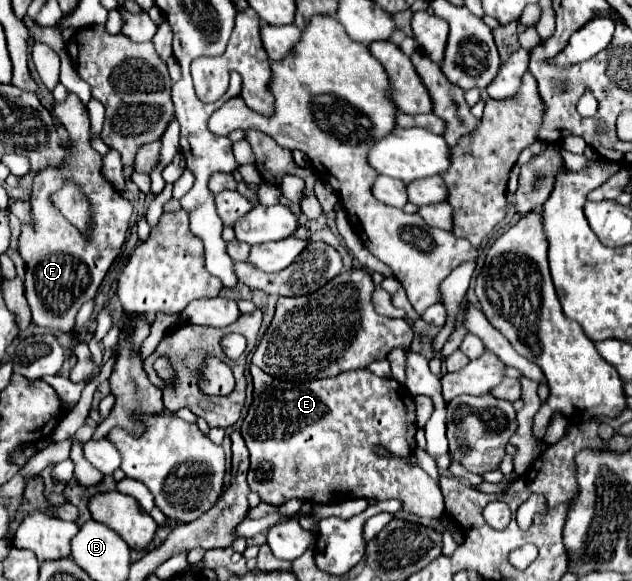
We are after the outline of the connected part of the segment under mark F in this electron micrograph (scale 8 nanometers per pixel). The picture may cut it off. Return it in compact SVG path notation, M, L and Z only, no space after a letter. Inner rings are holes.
M69 92L63 102L53 100L53 114L61 120L61 124L69 132L71 152L67 158L67 166L61 168L59 172L49 168L45 172L35 174L33 192L31 192L33 226L23 226L23 232L19 236L19 254L27 264L25 296L33 314L33 322L43 328L57 328L59 332L71 332L77 310L81 308L81 304L95 298L109 266L123 248L133 206L103 176L103 162L101 162L103 156L95 152L89 144L89 130L91 130L89 112L85 104L79 100L79 96ZM65 180L77 182L93 204L93 222L91 222L89 238L81 236L81 232L61 216L61 212L53 206L49 198L49 194L57 192Z

